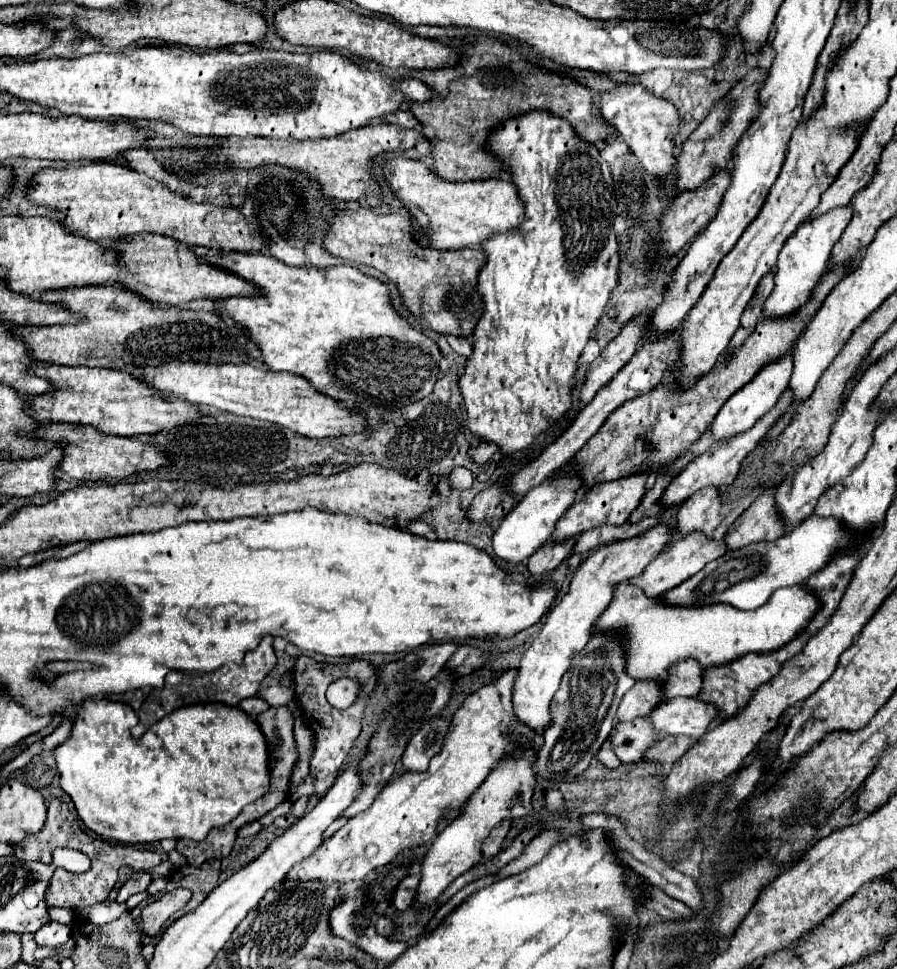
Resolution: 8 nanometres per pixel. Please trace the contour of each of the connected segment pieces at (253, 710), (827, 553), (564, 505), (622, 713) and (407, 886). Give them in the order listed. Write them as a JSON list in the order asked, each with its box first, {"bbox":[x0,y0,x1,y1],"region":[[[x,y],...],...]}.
[{"bbox":[239,697,269,717],"region":[[[249,697],[249,699],[243,699],[243,701],[239,703],[239,707],[241,707],[247,715],[257,717],[259,713],[263,713],[263,711],[269,709],[269,703],[263,701],[263,699],[259,699],[259,697]]]},{"bbox":[657,515,851,611],"region":[[[811,515],[799,529],[793,529],[785,537],[767,543],[751,543],[739,551],[725,553],[723,557],[705,565],[697,575],[683,581],[679,587],[659,595],[657,599],[671,607],[705,607],[715,603],[733,605],[743,611],[751,611],[763,605],[775,589],[801,585],[807,577],[817,573],[835,553],[849,549],[851,537],[847,529],[833,517]]]},{"bbox":[493,475,581,565],"region":[[[559,475],[555,479],[543,481],[543,485],[539,485],[539,487],[533,487],[531,493],[527,493],[517,503],[517,507],[501,519],[501,523],[493,535],[493,549],[495,549],[497,557],[507,563],[513,563],[513,565],[529,559],[541,545],[545,545],[551,539],[555,523],[573,505],[575,493],[579,487],[581,487],[581,481],[577,477],[567,477],[567,475],[565,477]]]},{"bbox":[617,679,665,721],"region":[[[657,679],[637,681],[633,689],[623,695],[621,705],[617,709],[617,719],[631,721],[649,715],[663,701],[663,685],[665,681],[657,681]]]},{"bbox":[391,869,419,911],"region":[[[419,869],[415,871],[409,871],[407,877],[403,877],[403,881],[395,887],[393,895],[391,895],[391,909],[393,911],[405,911],[413,905],[413,895],[415,895],[415,885],[419,885]]]}]

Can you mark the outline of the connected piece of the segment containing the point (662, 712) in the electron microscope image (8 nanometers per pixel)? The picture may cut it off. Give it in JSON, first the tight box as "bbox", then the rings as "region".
{"bbox":[651,697,715,739],"region":[[[673,697],[667,703],[661,703],[651,715],[651,723],[661,735],[689,735],[699,739],[711,719],[715,717],[715,707],[691,697]]]}

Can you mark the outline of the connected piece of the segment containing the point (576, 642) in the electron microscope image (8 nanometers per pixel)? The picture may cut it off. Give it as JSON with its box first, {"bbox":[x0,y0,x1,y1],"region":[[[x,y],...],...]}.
{"bbox":[513,525,669,731],"region":[[[655,525],[647,529],[645,533],[617,541],[611,545],[603,545],[595,549],[597,553],[591,553],[575,571],[569,591],[561,597],[561,601],[547,613],[545,623],[533,641],[533,645],[527,649],[519,663],[519,675],[515,679],[513,687],[513,707],[519,721],[529,725],[535,731],[541,731],[549,721],[549,703],[559,689],[563,673],[571,667],[573,657],[587,645],[591,639],[591,631],[595,631],[595,623],[603,609],[613,601],[613,591],[617,583],[625,583],[631,577],[637,577],[643,573],[645,565],[653,561],[653,557],[659,555],[659,551],[669,541],[669,527],[667,525]]]}

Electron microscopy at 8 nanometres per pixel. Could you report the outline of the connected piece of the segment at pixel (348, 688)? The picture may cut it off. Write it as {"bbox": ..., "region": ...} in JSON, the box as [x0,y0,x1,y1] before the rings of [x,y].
{"bbox":[327,679,359,709],"region":[[[337,679],[329,685],[327,689],[327,701],[333,705],[333,707],[339,707],[339,709],[345,709],[347,705],[351,705],[355,699],[357,699],[357,693],[359,693],[359,683],[357,681],[351,681],[351,679]]]}

